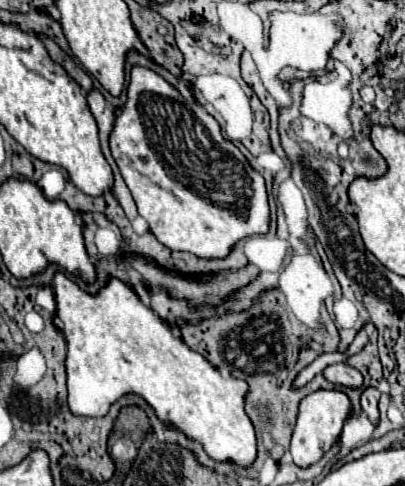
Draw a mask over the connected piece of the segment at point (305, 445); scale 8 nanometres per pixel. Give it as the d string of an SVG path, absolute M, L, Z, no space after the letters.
M316 390L306 398L302 398L298 410L298 422L294 426L290 440L290 452L298 466L310 466L322 458L322 454L338 440L344 426L344 418L350 412L350 408L352 406L344 390Z

